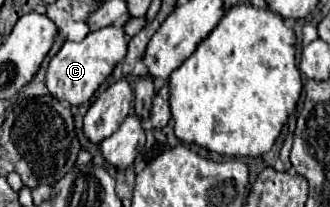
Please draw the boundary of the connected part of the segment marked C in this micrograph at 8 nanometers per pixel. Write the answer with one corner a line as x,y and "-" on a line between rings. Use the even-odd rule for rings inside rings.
110,25
88,33
80,43
66,41
62,49
52,57
46,71
46,87
58,101
68,101
70,105
82,105
92,99
96,89
112,73
114,65
126,57
126,33
124,27

